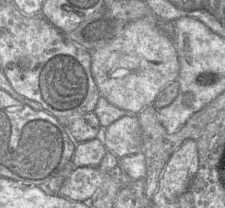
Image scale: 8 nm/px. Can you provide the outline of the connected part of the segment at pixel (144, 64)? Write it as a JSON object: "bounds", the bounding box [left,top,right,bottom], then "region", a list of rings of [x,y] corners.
{"bounds":[90,19,179,114],"region":[[[148,19],[128,23],[110,43],[90,53],[92,75],[101,96],[129,114],[153,105],[160,91],[179,77],[179,57],[173,40]]]}

